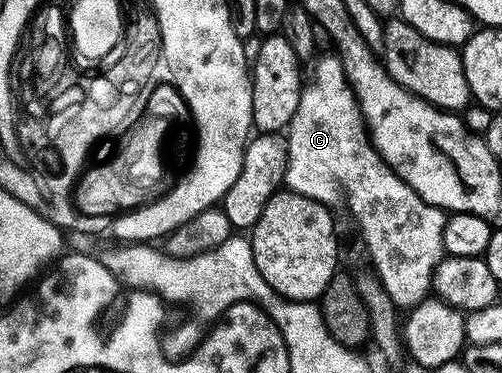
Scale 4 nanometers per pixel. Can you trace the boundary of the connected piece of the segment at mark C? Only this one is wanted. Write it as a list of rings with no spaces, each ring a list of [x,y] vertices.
[[[330,56],[330,58],[319,57],[313,63],[314,76],[310,82],[307,81],[302,87],[302,95],[300,96],[300,104],[296,104],[296,116],[292,116],[288,133],[285,135],[286,147],[288,148],[288,156],[286,157],[286,181],[284,183],[285,189],[295,190],[297,194],[303,194],[309,198],[314,198],[316,201],[323,204],[329,203],[329,198],[334,198],[338,194],[338,182],[346,189],[350,198],[350,206],[354,212],[355,218],[358,220],[358,226],[362,229],[362,238],[366,241],[366,250],[370,253],[370,258],[374,261],[372,267],[373,273],[377,275],[382,287],[387,290],[388,296],[398,308],[413,308],[418,303],[423,302],[424,299],[431,293],[432,283],[434,281],[434,270],[438,267],[438,261],[444,257],[444,224],[446,223],[448,214],[447,211],[441,210],[439,206],[433,206],[424,201],[416,192],[412,192],[412,188],[408,188],[408,184],[404,184],[404,180],[400,180],[400,176],[396,176],[391,170],[389,164],[379,156],[378,151],[374,149],[374,144],[370,140],[369,133],[365,122],[362,120],[362,110],[358,107],[356,96],[352,92],[352,88],[346,79],[346,73],[342,67],[342,62],[337,56]]]

